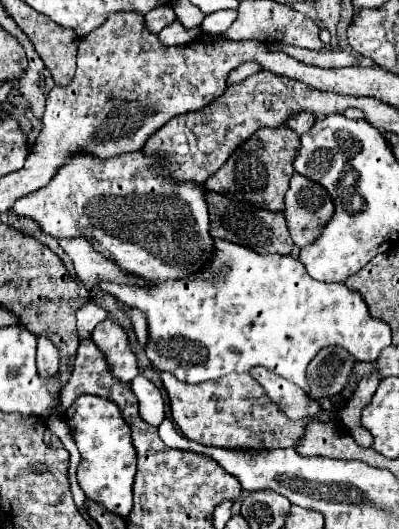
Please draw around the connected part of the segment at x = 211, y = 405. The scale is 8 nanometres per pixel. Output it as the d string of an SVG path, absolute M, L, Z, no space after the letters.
M161 373L161 381L167 389L167 395L171 399L171 417L181 429L181 433L201 445L207 447L223 447L223 449L245 449L245 451L271 451L271 449L287 449L295 447L303 435L309 423L313 421L331 421L329 411L319 411L315 417L305 417L305 419L289 419L265 393L265 389L249 375L249 373L231 373L225 375L217 381L207 381L201 385L187 385L179 379L175 379L169 373Z

